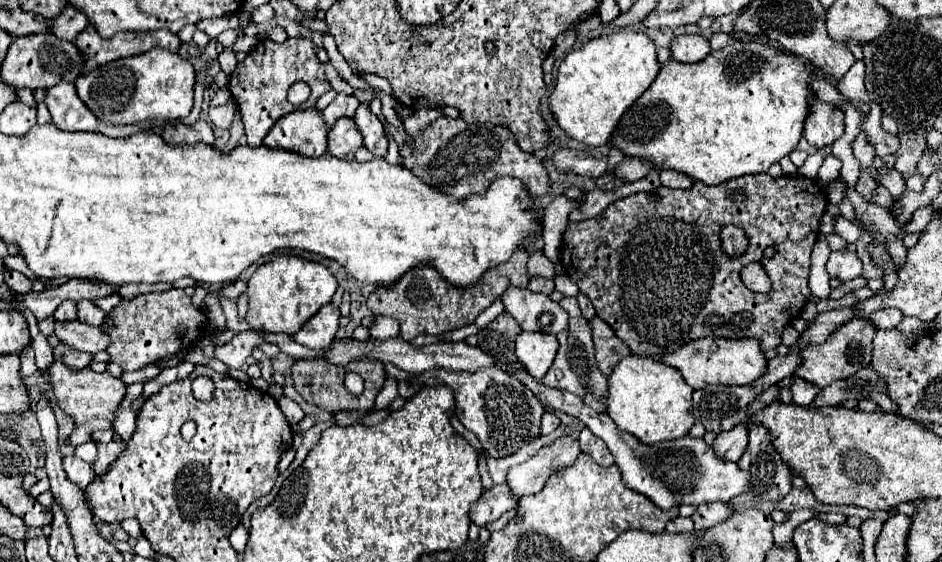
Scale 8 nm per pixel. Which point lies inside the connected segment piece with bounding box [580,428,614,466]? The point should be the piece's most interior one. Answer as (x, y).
(595, 448)

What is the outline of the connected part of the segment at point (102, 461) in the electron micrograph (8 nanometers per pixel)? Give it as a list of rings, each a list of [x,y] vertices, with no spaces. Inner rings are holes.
[[[111,441],[109,443],[96,444],[98,449],[97,461],[93,464],[96,476],[102,476],[108,471],[110,462],[114,462],[119,456],[120,452],[126,448],[123,443]]]

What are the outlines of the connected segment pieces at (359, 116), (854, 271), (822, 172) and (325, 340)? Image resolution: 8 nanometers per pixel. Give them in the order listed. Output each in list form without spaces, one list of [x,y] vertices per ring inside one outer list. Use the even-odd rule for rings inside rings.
[[[362,102],[354,114],[354,122],[358,124],[358,130],[364,136],[364,146],[374,154],[384,158],[388,152],[388,138],[384,132],[384,124],[378,120],[378,116],[372,114],[370,104]]]
[[[848,250],[832,252],[828,258],[828,264],[826,264],[826,270],[830,276],[840,278],[842,282],[854,280],[862,272],[862,260],[854,252],[848,252]]]
[[[830,154],[830,156],[824,158],[824,164],[820,166],[818,178],[820,180],[832,180],[832,178],[836,178],[840,174],[840,168],[842,168],[842,162],[836,156]]]
[[[326,304],[292,336],[292,340],[308,348],[328,348],[338,330],[338,318],[340,312],[332,304]]]

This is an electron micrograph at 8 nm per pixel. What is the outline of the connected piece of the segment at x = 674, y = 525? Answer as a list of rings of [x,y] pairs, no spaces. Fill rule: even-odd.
[[[676,516],[676,518],[672,518],[672,520],[666,524],[666,530],[668,530],[668,532],[692,532],[692,530],[694,530],[694,522],[692,522],[692,518]]]

